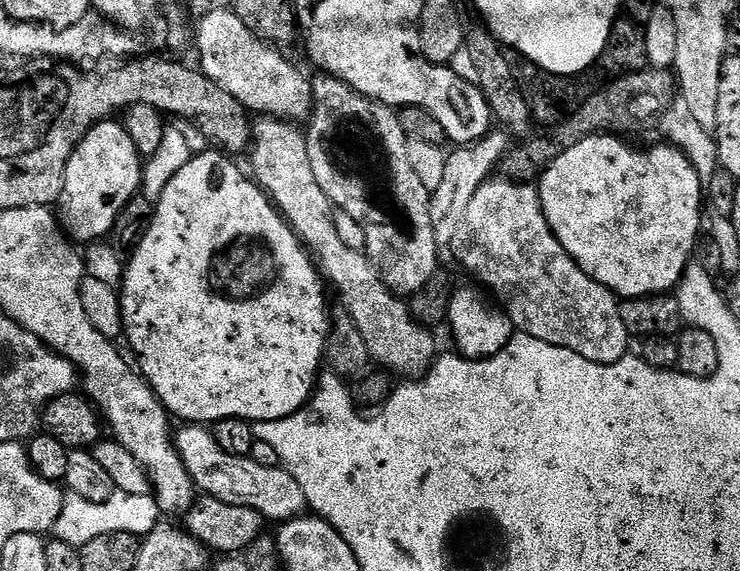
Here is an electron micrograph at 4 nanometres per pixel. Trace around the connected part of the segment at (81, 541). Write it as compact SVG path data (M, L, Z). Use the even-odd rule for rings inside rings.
M68 492L62 502L62 514L58 514L58 522L54 529L55 539L66 542L75 548L81 548L86 542L91 542L93 538L100 537L101 534L134 534L141 538L147 536L150 530L154 530L156 524L161 523L162 513L156 497L143 496L142 494L117 494L111 496L106 502L86 502L86 498L78 498L78 494Z

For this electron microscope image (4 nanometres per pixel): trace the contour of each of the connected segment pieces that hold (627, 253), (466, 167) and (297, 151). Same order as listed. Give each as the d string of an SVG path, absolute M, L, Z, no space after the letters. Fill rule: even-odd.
M605 134L603 136L588 136L586 142L578 142L578 146L570 146L570 150L566 150L566 154L553 160L539 177L540 205L550 230L558 238L558 242L564 247L566 254L570 254L570 258L574 258L576 265L590 278L594 278L594 282L606 286L620 298L668 294L679 285L680 279L684 277L684 271L689 264L693 263L693 252L702 236L700 235L702 181L694 170L694 166L686 158L686 154L682 154L667 142L660 142L657 148L648 148L645 152L635 152L630 145L624 143L628 142L615 134Z
M504 130L489 131L477 144L466 144L457 147L456 152L447 153L448 161L442 177L442 183L438 190L430 194L428 205L430 206L430 222L434 230L434 238L437 245L451 245L454 234L458 234L458 226L462 226L462 217L466 214L466 206L470 204L470 198L493 175L492 167L503 161L505 152L510 148L510 136Z
M260 118L250 128L250 153L252 152L252 172L257 184L264 189L269 200L276 206L276 211L288 221L288 225L300 237L300 243L305 245L314 257L327 283L336 287L340 300L344 303L343 311L349 320L354 322L358 334L362 334L362 342L366 342L366 350L373 361L376 360L381 369L387 370L393 377L420 378L432 367L433 360L438 355L436 340L431 331L418 323L412 316L411 307L401 297L395 296L382 282L380 269L375 268L370 258L363 252L352 250L340 238L335 230L334 205L326 198L322 186L318 186L318 178L314 178L314 169L310 167L308 153L308 138L300 132L295 123L284 119Z

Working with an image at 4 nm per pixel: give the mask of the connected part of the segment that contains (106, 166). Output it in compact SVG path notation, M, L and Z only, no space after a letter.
M109 118L101 120L89 130L82 142L70 154L70 162L66 166L66 178L62 186L62 194L58 201L58 219L67 235L73 241L87 246L93 242L100 242L105 239L104 236L113 231L116 227L116 220L122 214L124 207L134 199L140 192L140 177L142 175L142 157L134 146L128 131L124 129L123 123Z

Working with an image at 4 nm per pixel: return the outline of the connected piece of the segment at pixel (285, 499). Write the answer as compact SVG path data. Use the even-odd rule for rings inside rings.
M198 424L180 426L177 432L175 429L174 443L192 483L211 499L258 510L258 514L262 514L268 522L294 520L305 511L302 486L298 486L298 482L284 467L270 469L258 465L249 457L226 454L216 444L216 439L207 427Z

